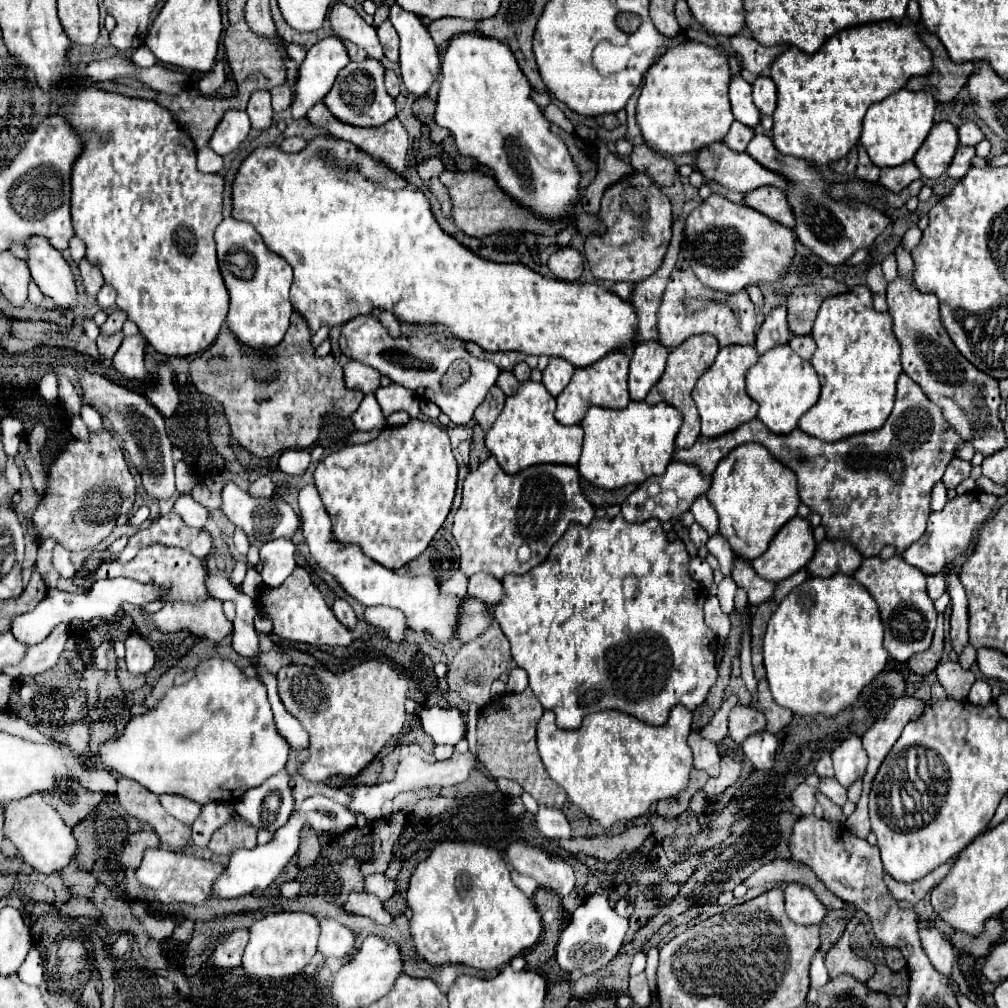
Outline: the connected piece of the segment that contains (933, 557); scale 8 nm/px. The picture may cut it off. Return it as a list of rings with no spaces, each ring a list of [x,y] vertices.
[[[970,492],[970,494],[964,494],[964,496],[956,496],[954,500],[948,500],[948,504],[944,506],[944,510],[930,514],[928,528],[926,528],[924,536],[918,542],[914,542],[904,552],[902,558],[908,564],[920,568],[926,576],[944,572],[946,562],[958,564],[958,560],[966,554],[968,546],[972,544],[972,538],[974,538],[976,530],[994,514],[996,502],[998,502],[996,496],[984,494],[984,492]]]

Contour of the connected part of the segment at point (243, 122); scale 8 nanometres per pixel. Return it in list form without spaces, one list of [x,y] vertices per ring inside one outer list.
[[[228,110],[222,116],[220,124],[216,126],[216,132],[212,134],[212,140],[208,142],[208,146],[216,154],[224,156],[224,154],[236,150],[248,136],[248,132],[250,132],[248,114],[242,110]]]

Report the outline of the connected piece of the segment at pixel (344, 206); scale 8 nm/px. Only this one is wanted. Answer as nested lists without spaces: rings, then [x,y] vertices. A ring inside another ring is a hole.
[[[318,136],[312,142],[308,142],[308,146],[302,152],[296,152],[296,154],[282,152],[278,146],[258,146],[248,158],[242,160],[242,164],[236,172],[236,178],[232,184],[232,218],[250,222],[258,230],[258,234],[262,236],[264,244],[272,252],[280,254],[292,266],[294,282],[290,288],[290,300],[292,300],[296,312],[300,312],[308,320],[312,334],[316,334],[316,330],[324,324],[338,326],[338,324],[344,324],[358,314],[370,314],[372,306],[374,306],[374,310],[394,312],[398,316],[398,320],[406,322],[406,324],[442,324],[442,326],[450,328],[454,336],[458,336],[466,342],[472,340],[488,352],[514,350],[514,352],[532,354],[532,356],[552,356],[552,358],[556,356],[556,358],[568,360],[576,368],[590,366],[590,364],[598,362],[604,354],[610,354],[616,350],[620,350],[620,352],[628,354],[628,358],[632,358],[632,352],[636,346],[636,310],[628,304],[628,300],[622,300],[620,296],[616,296],[610,288],[606,288],[602,284],[560,282],[560,280],[544,278],[544,276],[532,272],[524,264],[496,264],[496,262],[490,262],[490,260],[476,256],[468,248],[460,246],[456,238],[444,236],[442,228],[438,226],[436,218],[432,216],[430,202],[422,190],[418,190],[414,184],[406,182],[402,176],[396,176],[384,164],[372,160],[366,152],[358,150],[356,146],[352,146],[344,140],[338,140],[332,136]]]

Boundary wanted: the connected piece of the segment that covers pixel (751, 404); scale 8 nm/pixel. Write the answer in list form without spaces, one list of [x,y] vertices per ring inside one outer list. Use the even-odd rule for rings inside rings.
[[[738,344],[724,346],[720,348],[716,362],[698,380],[692,398],[698,406],[702,418],[702,434],[706,438],[724,436],[724,432],[732,432],[732,428],[738,428],[740,424],[746,424],[748,420],[756,418],[758,404],[744,390],[744,376],[750,370],[750,366],[756,364],[756,360],[758,352],[754,346],[738,346]]]

